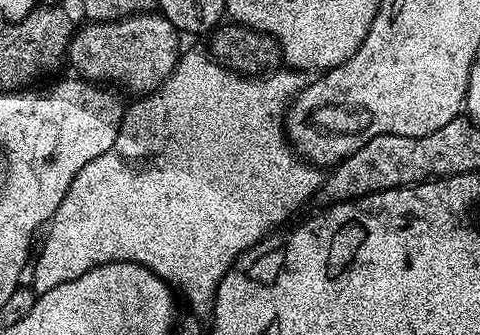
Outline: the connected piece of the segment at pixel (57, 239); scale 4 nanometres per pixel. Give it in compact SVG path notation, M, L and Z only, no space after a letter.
M185 48L181 52L180 60L176 62L176 69L159 85L154 92L141 96L133 105L127 106L124 121L120 124L118 137L110 146L110 151L98 155L98 159L90 159L78 175L74 175L74 183L70 183L70 191L62 195L62 203L58 203L58 211L54 211L52 220L46 226L48 234L44 237L44 246L40 254L35 254L34 264L30 269L32 282L30 288L39 295L62 283L70 283L78 279L78 275L86 275L99 265L106 263L138 263L150 271L154 271L169 285L184 292L186 300L192 304L191 312L201 319L211 318L214 311L214 299L218 291L218 283L226 275L226 271L235 265L236 260L248 249L259 245L269 236L271 229L276 229L287 217L292 217L312 196L319 194L324 188L325 170L321 166L313 165L311 161L304 160L288 142L288 132L284 129L284 118L288 115L288 108L292 100L303 91L306 78L292 69L281 67L274 73L261 78L249 77L231 73L227 64L213 59L207 52L199 53L196 49Z

